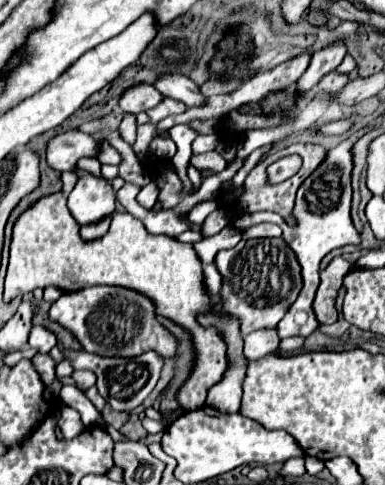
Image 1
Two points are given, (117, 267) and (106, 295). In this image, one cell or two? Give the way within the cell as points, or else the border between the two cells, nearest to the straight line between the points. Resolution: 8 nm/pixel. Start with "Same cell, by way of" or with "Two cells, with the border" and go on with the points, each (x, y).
Two cells, with the border (64, 293), (98, 285), (132, 288), (137, 290), (137, 292), (145, 293), (145, 296), (152, 297), (156, 301), (158, 315)

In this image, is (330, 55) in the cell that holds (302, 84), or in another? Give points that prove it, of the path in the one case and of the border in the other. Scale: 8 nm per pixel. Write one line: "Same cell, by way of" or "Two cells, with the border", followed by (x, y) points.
Same cell, by way of (317, 59)

